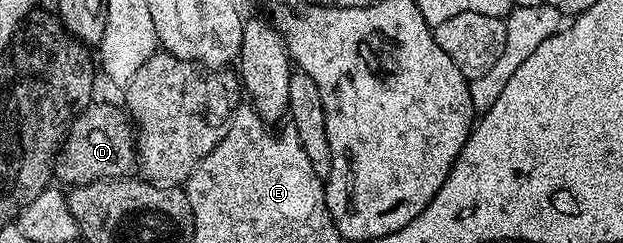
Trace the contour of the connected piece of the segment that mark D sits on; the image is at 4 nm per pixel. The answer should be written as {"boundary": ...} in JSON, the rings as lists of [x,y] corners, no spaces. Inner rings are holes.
{"boundary":[[[94,101],[81,111],[62,138],[53,161],[54,176],[69,183],[70,188],[82,187],[100,179],[124,179],[134,170],[137,158],[135,124],[124,106]]]}

